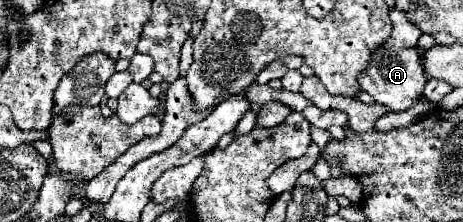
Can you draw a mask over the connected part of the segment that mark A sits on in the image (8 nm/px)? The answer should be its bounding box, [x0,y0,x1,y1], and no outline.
[359,45,427,113]

